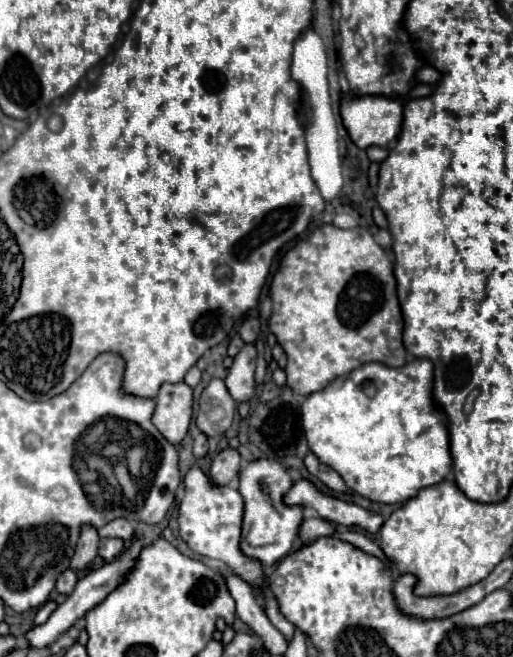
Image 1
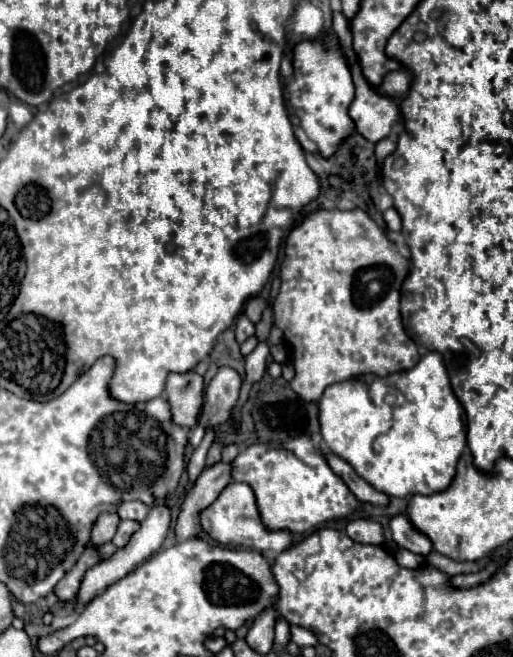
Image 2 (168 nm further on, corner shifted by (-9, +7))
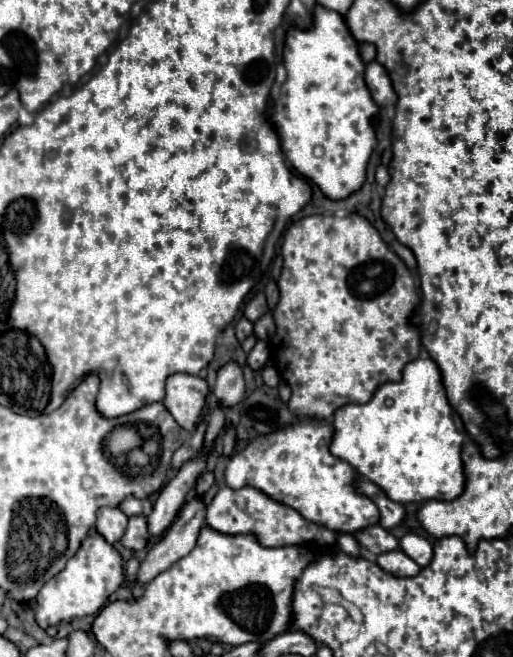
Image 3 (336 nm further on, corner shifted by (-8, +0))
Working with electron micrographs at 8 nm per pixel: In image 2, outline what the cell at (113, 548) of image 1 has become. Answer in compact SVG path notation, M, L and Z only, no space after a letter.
M123 520L123 522L119 524L119 528L117 528L117 534L113 536L113 544L115 544L117 548L123 548L123 546L129 542L129 538L133 536L133 532L137 532L137 530L139 530L139 522Z

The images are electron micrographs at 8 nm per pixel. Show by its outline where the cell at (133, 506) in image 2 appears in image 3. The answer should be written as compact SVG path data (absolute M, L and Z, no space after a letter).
M128 495L122 503L120 503L120 509L132 517L132 515L150 515L152 511L152 503L148 499L138 499L134 495Z

